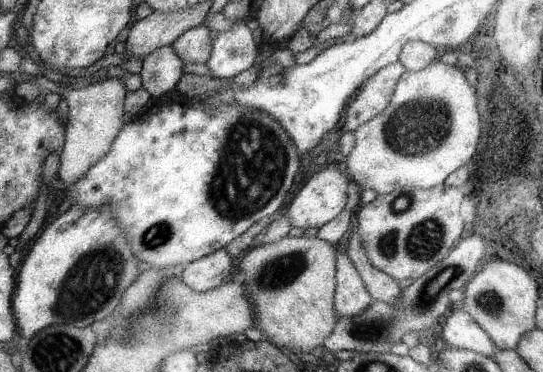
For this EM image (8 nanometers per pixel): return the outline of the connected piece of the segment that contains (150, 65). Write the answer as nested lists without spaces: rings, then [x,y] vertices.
[[[173,45],[153,50],[144,57],[142,65],[142,88],[149,92],[152,102],[161,100],[174,89],[181,76],[184,74],[183,60],[175,51]]]

